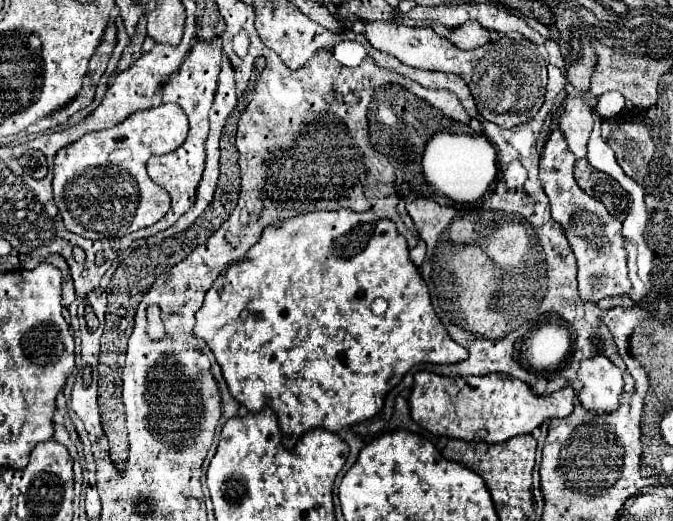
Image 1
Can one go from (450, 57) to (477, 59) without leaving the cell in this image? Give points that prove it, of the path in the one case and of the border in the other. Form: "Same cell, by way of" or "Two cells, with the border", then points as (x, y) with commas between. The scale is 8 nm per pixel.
Same cell, by way of (462, 56)

